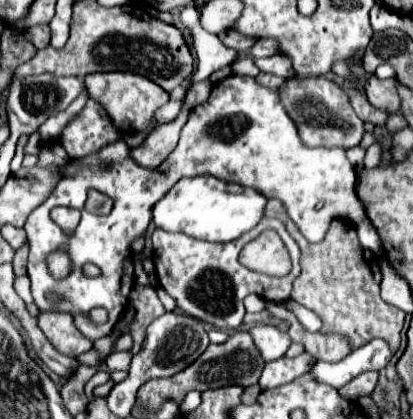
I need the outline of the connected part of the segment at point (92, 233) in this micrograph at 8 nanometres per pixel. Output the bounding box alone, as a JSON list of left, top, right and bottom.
[24,75,384,341]

